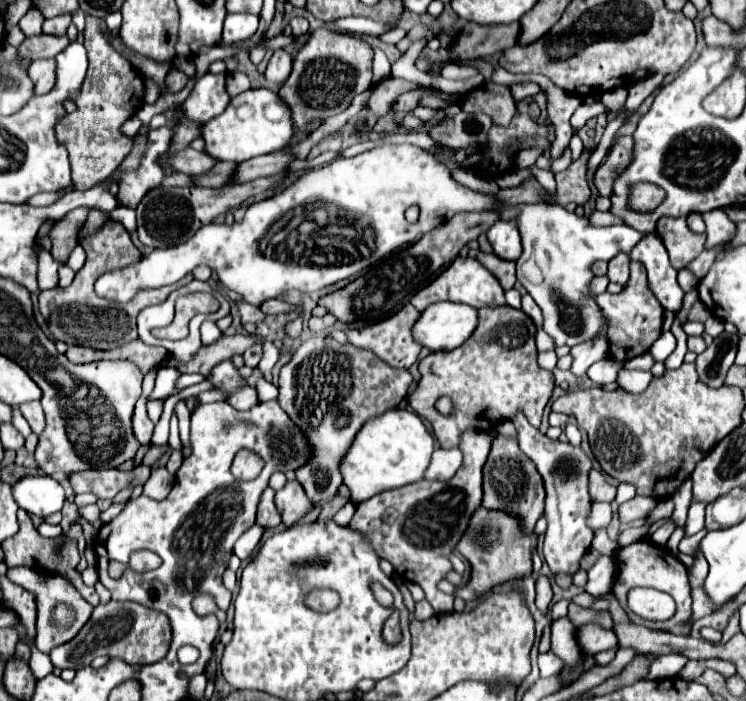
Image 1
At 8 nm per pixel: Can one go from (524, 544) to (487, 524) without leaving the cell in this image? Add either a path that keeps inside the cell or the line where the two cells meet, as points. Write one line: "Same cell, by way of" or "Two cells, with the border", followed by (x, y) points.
Same cell, by way of (508, 528)

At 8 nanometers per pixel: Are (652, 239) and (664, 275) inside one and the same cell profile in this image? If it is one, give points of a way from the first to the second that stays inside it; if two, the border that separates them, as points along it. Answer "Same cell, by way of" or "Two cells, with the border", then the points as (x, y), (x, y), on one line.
Same cell, by way of (662, 272)

